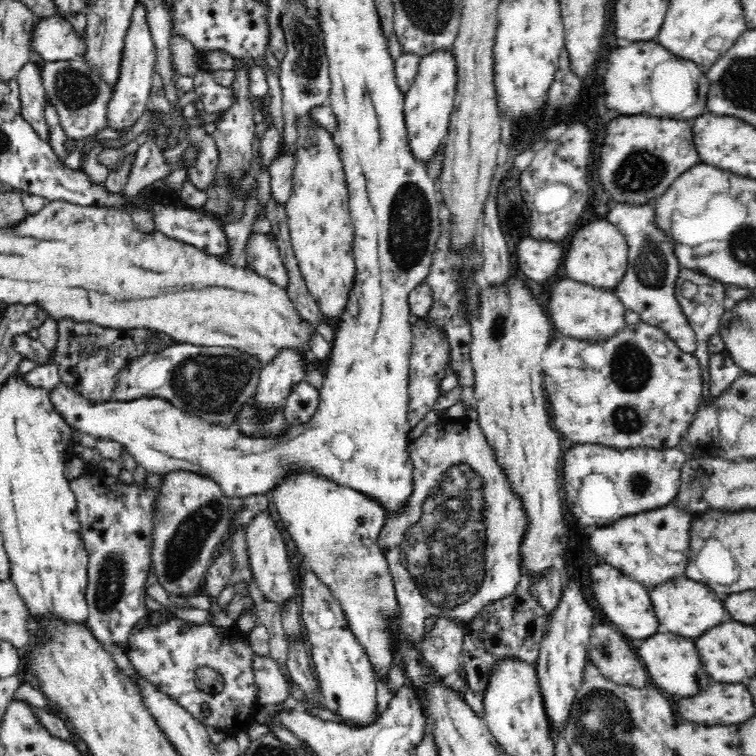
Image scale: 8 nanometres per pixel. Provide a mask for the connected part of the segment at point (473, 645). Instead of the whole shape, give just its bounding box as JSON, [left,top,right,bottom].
[461,581,546,697]

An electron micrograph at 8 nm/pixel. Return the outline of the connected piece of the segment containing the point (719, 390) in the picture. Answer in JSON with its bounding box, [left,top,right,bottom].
[708,333,744,398]

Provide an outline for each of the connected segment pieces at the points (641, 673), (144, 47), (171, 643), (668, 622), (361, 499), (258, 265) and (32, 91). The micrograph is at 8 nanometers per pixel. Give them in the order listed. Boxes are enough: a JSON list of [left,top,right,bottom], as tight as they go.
[[587,624,651,686],[108,3,155,130],[124,617,266,730],[649,575,732,638],[271,472,401,683],[246,234,290,289],[16,60,50,142]]

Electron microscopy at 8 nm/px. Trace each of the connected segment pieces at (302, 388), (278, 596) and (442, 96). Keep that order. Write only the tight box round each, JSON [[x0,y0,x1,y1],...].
[[284,380,319,426],[245,510,294,608],[405,47,458,162]]

